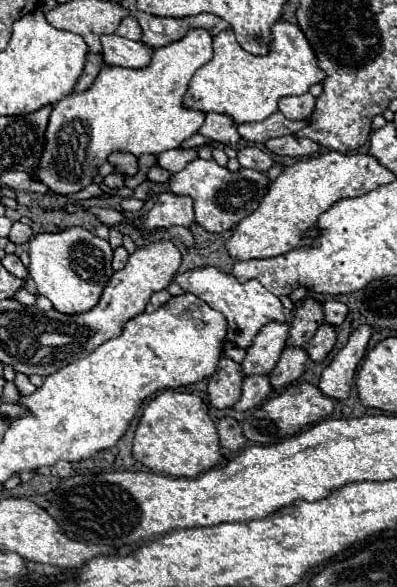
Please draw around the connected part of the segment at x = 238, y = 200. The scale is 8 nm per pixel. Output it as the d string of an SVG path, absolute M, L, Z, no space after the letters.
M200 157L190 161L180 173L174 173L168 183L174 195L192 197L196 223L210 233L220 233L238 225L246 215L256 211L260 199L268 191L268 177L260 171L242 169L240 173L230 173L226 167L220 167L214 159L206 161Z

